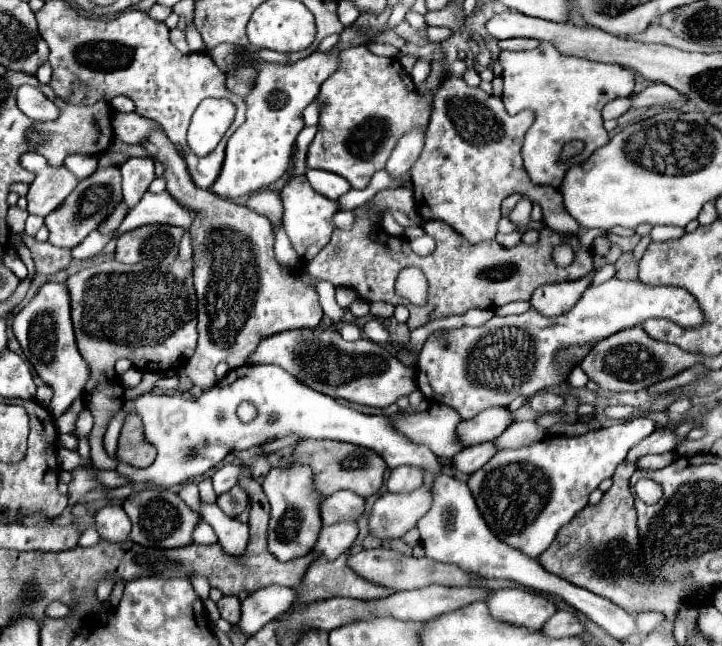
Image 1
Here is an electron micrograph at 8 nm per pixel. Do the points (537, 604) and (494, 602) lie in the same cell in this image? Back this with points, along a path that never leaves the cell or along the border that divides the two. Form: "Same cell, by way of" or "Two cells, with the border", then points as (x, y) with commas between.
Same cell, by way of (515, 605)

